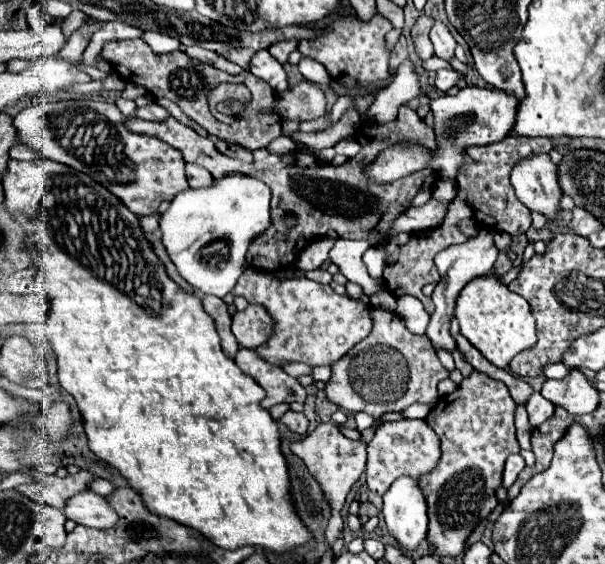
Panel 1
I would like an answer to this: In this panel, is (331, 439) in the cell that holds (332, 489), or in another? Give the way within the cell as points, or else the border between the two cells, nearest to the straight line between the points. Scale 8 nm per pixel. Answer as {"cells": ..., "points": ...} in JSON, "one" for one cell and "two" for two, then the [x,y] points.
{"cells":"one","points":[[329,464]]}

